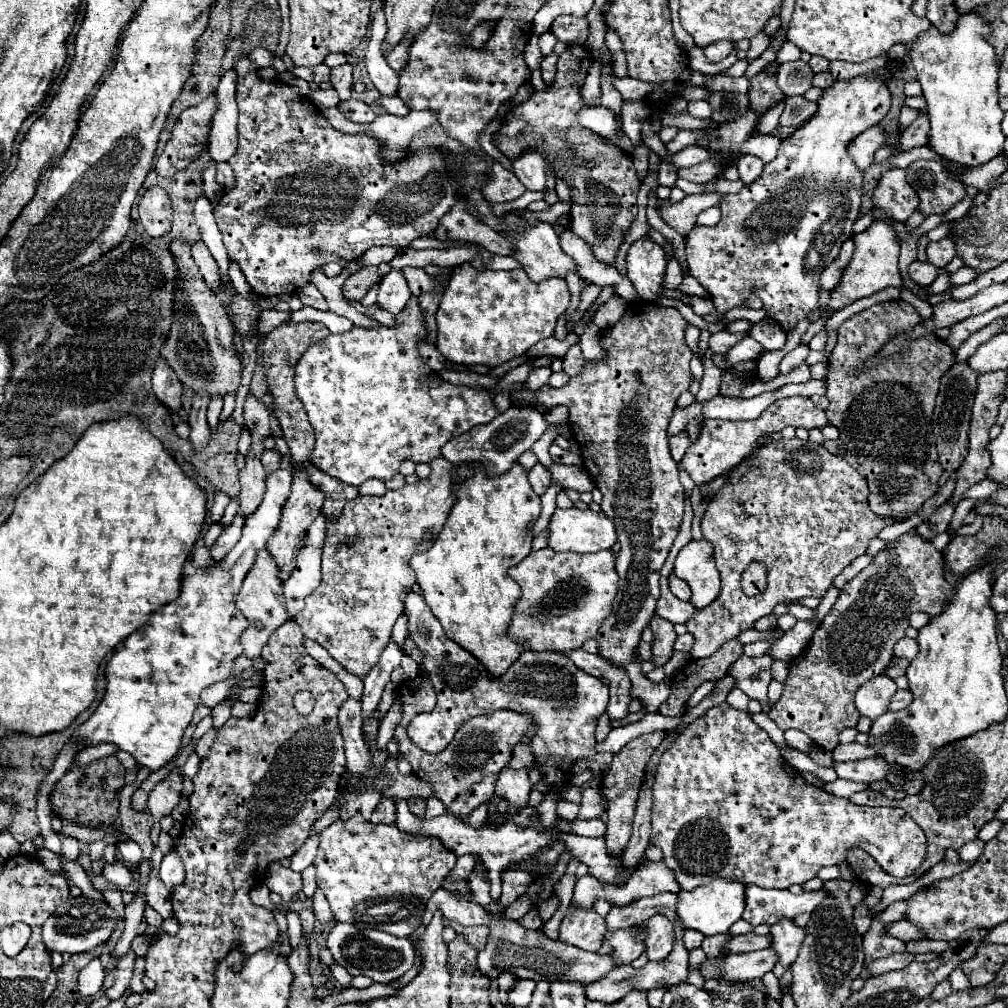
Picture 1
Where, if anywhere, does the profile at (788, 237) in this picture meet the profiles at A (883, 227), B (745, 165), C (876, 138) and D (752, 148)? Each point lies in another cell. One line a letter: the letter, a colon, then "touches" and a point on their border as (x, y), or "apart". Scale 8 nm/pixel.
A: touches (810, 310)
B: touches (758, 178)
C: touches (851, 141)
D: touches (776, 153)

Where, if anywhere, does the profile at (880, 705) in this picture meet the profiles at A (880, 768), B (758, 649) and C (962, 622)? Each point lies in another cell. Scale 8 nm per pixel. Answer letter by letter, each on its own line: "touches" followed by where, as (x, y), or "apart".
A: apart
B: apart
C: touches (880, 715)

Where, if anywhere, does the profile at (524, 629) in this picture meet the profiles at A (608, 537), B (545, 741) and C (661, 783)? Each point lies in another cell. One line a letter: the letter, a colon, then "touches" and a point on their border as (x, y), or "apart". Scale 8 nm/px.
A: touches (577, 552)
B: touches (547, 650)
C: apart

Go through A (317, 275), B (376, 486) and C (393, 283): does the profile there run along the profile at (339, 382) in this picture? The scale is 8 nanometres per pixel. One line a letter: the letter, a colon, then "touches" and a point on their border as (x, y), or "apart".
A: touches (367, 327)
B: touches (370, 478)
C: touches (405, 305)

